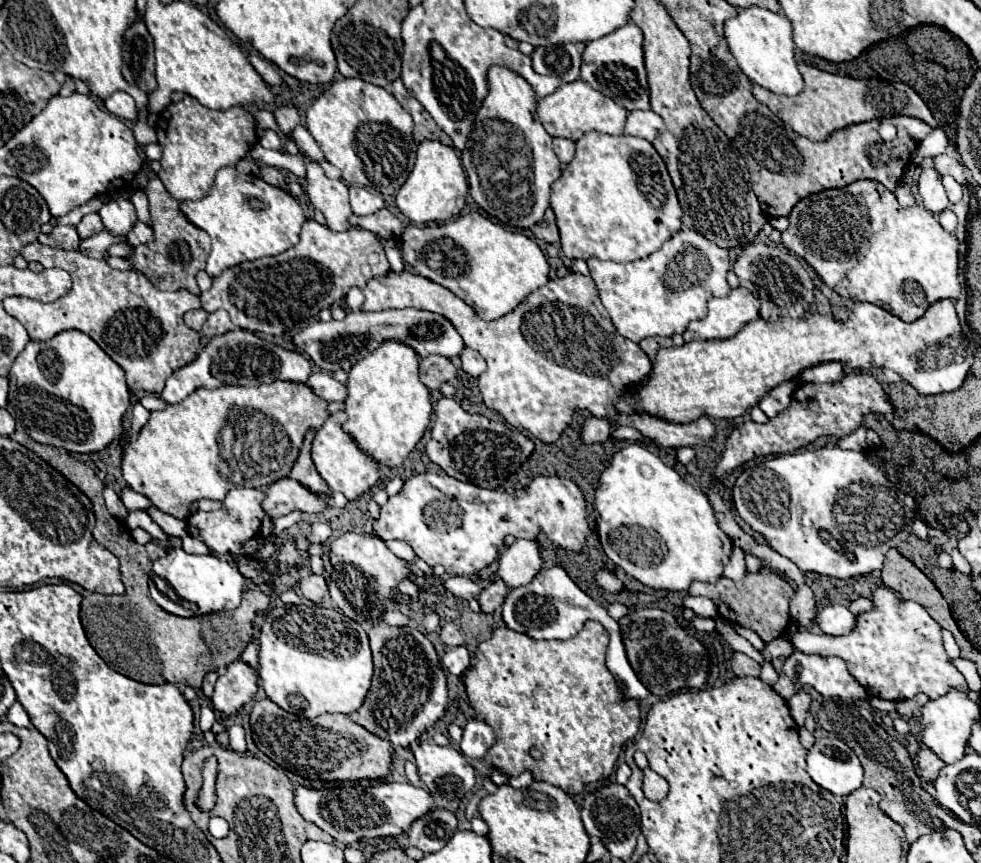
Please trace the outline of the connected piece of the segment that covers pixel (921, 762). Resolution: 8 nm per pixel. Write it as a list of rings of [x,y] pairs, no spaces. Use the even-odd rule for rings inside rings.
[[[926,746],[918,750],[918,774],[924,778],[928,784],[932,784],[938,778],[938,772],[942,770],[944,762]]]

